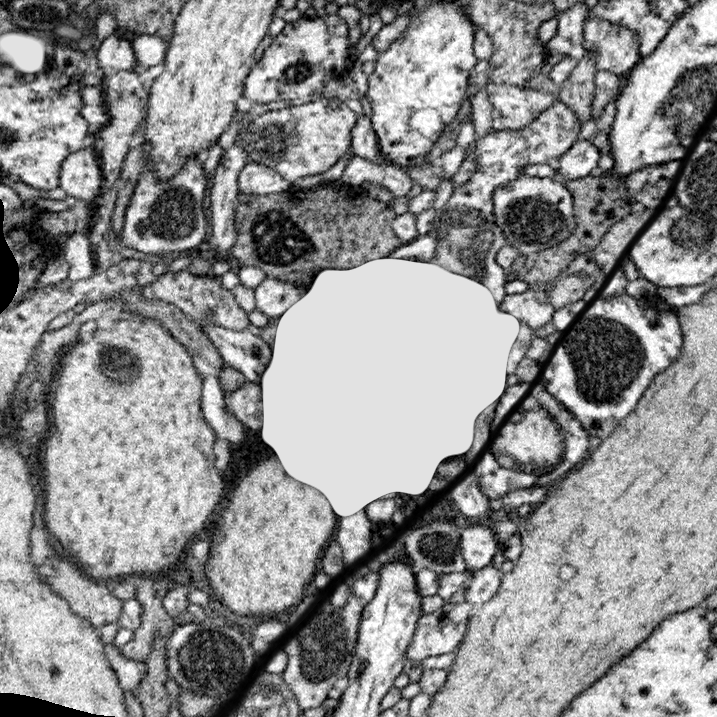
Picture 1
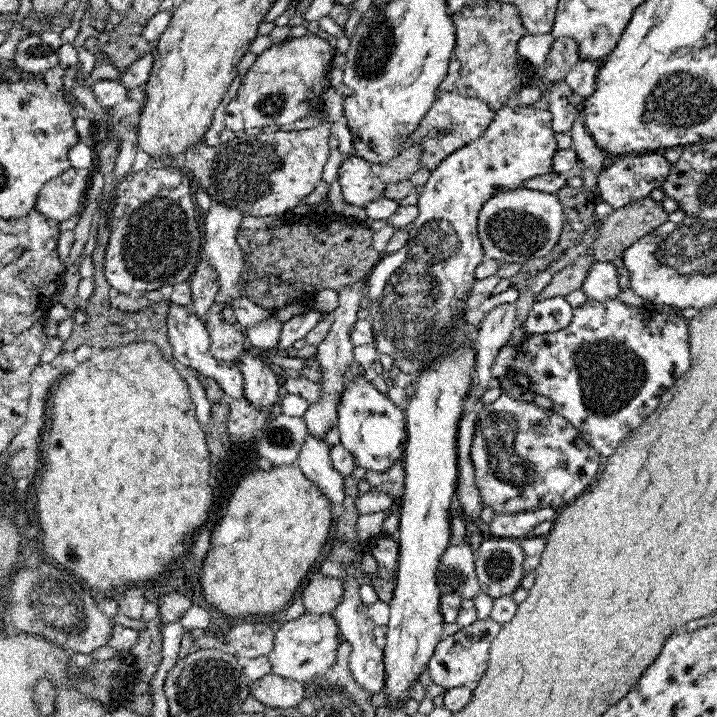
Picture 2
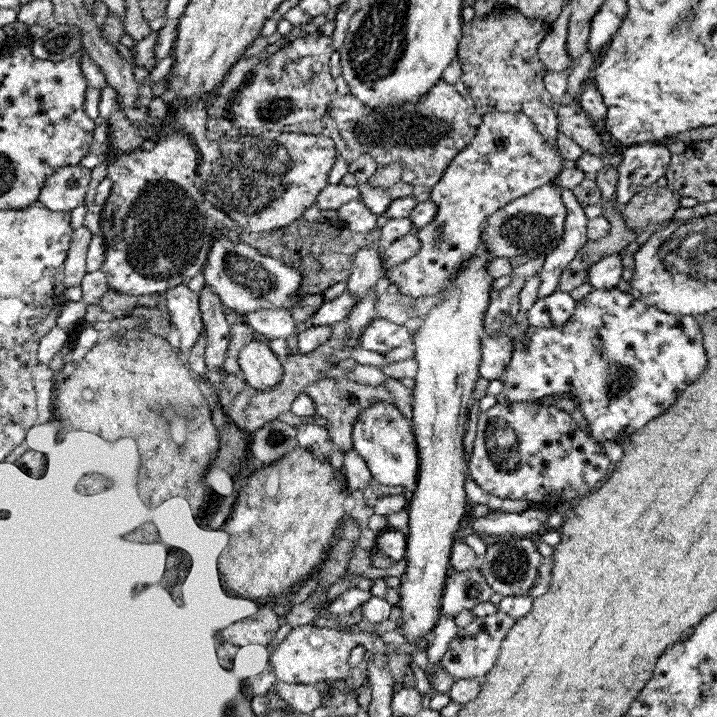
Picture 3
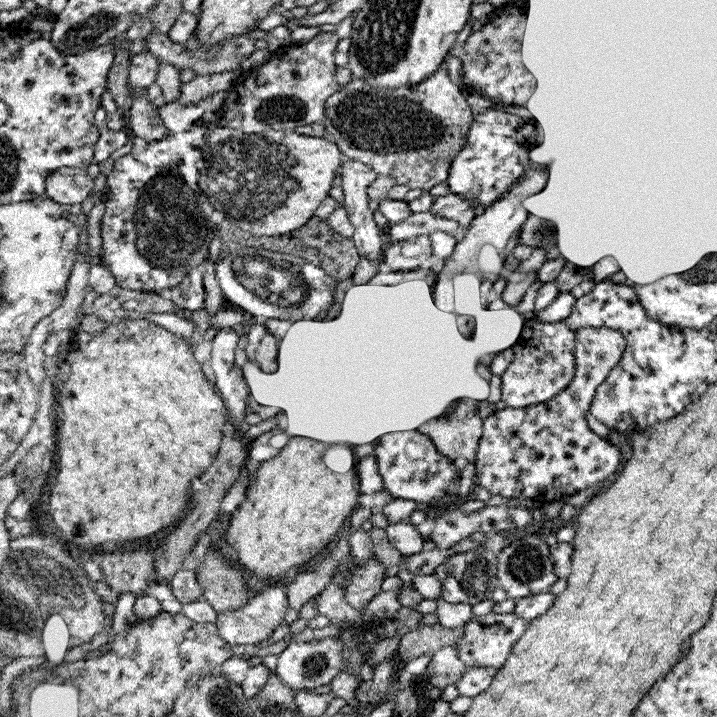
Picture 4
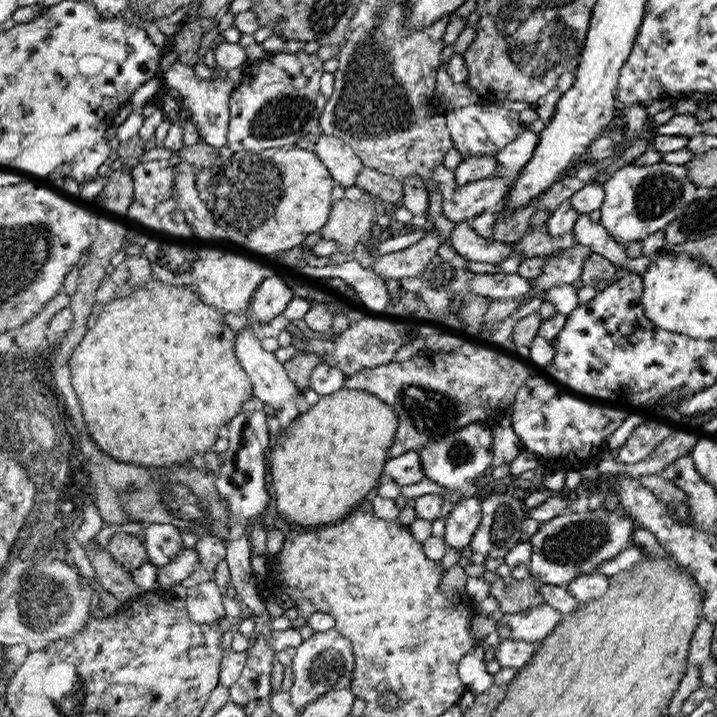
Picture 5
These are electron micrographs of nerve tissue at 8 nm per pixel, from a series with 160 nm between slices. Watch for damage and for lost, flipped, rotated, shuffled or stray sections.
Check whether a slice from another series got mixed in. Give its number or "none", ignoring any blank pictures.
none

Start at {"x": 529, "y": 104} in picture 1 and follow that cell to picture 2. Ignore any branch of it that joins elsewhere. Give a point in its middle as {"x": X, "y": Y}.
{"x": 455, "y": 121}

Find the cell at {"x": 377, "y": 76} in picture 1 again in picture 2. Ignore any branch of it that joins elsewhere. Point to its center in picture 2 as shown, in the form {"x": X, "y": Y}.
{"x": 397, "y": 62}

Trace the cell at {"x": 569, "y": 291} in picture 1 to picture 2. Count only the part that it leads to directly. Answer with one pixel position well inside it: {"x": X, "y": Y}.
{"x": 568, "y": 281}

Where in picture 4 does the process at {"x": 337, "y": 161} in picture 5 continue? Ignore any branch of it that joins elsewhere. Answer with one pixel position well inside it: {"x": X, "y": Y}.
{"x": 356, "y": 177}

